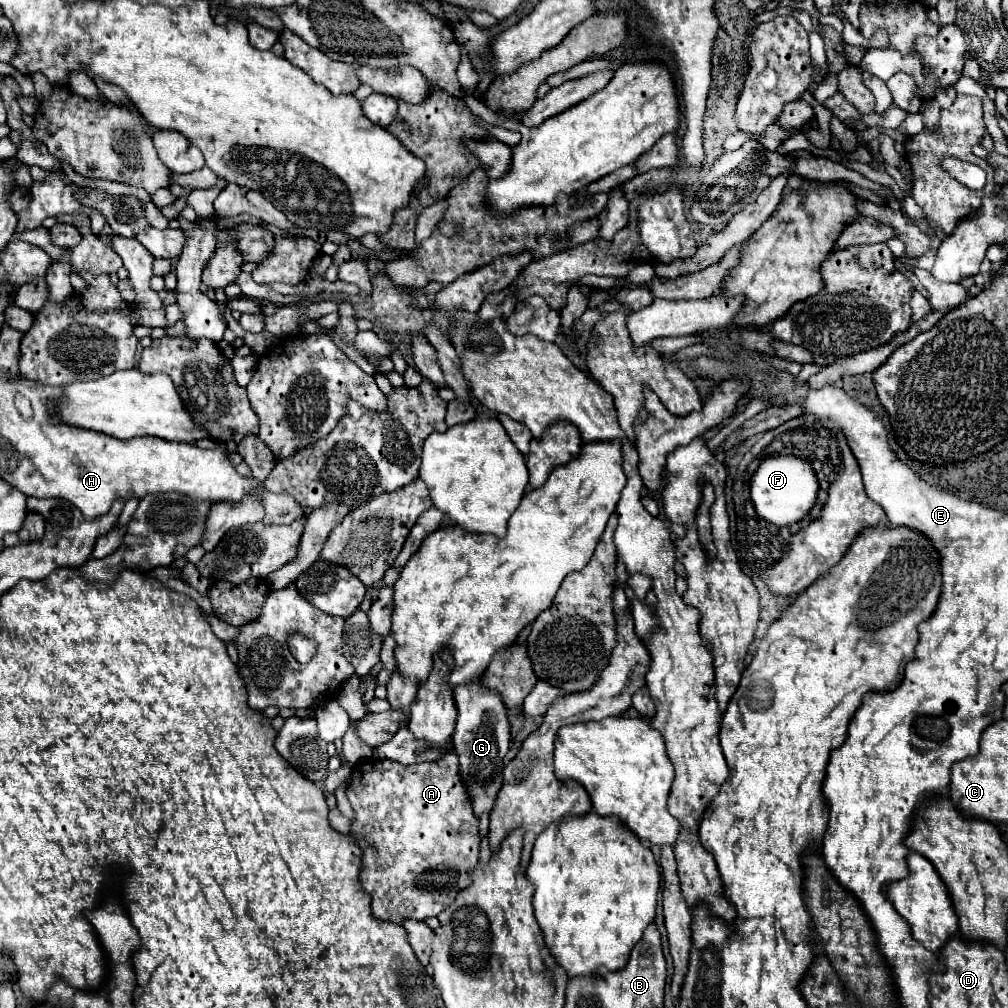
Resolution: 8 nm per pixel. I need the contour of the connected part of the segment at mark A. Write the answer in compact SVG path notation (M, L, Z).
M446 753L438 761L400 765L398 761L362 761L354 765L352 779L346 787L346 797L354 809L354 821L350 825L350 837L358 839L362 849L360 885L372 897L372 913L382 921L402 923L406 919L424 921L438 917L456 895L472 883L470 869L478 863L480 837L478 819L472 813L464 785L458 777L456 753Z

